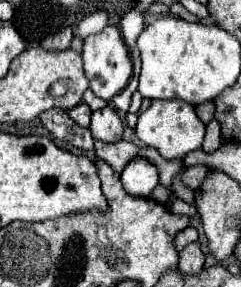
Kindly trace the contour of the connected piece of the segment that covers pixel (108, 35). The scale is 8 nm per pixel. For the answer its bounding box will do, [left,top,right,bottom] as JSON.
[82,25,132,101]

